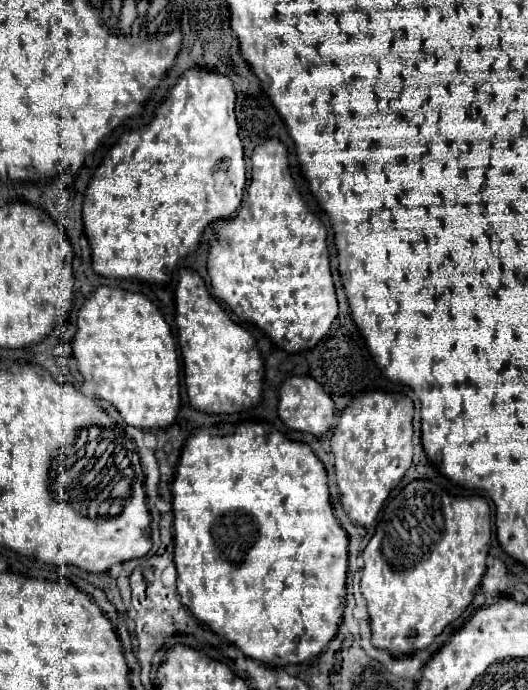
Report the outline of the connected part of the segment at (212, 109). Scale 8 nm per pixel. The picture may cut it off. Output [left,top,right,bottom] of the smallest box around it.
[82,66,246,284]

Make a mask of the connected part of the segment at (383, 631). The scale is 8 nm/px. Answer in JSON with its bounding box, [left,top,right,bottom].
[362,480,492,656]

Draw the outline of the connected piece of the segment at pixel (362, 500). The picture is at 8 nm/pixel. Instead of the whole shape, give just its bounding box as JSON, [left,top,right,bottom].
[330,390,414,526]

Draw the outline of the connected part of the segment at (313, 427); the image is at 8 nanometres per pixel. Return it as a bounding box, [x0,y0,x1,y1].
[278,376,334,436]

